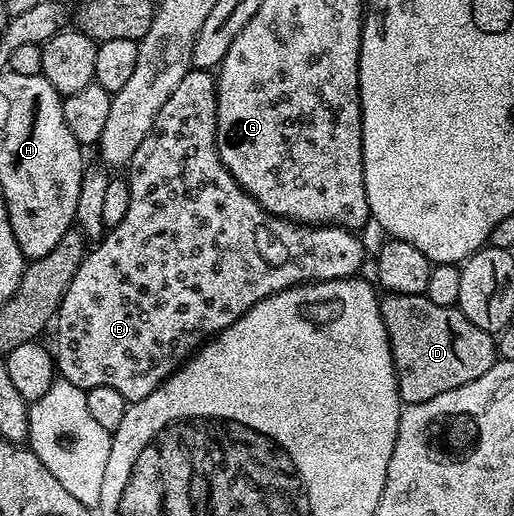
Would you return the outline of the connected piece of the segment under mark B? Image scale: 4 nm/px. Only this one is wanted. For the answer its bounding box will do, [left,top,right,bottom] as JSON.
[53,69,363,403]

